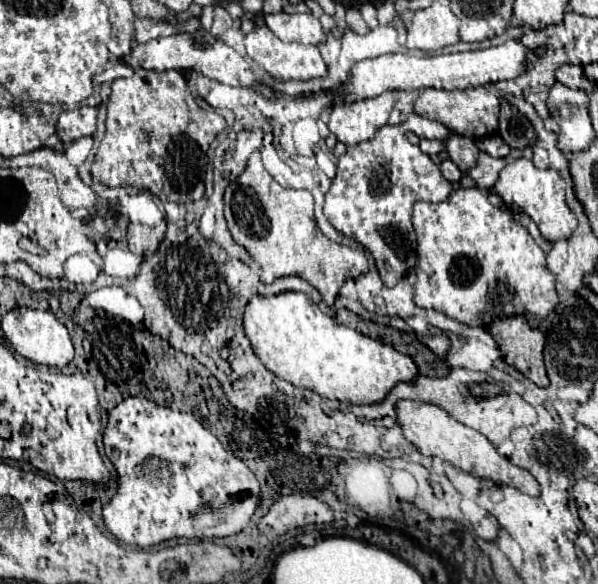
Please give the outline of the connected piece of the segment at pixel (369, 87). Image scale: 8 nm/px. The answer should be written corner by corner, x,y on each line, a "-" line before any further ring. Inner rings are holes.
509,40
501,46
473,52
439,54
439,56
409,56
409,54
385,54
381,58
357,62
353,78
339,88
345,102
357,102
361,98
375,98
385,90
419,90
419,88
445,88
465,90
473,86
493,84
497,80
517,78
525,70
525,48
519,40

